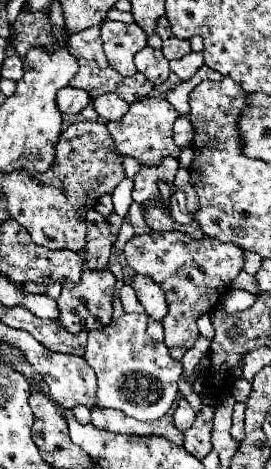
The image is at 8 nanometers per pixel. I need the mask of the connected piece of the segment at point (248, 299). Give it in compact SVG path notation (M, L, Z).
M229 289L223 297L223 309L227 313L237 313L237 311L245 311L255 303L255 295L247 293L247 291L237 291L237 289Z

